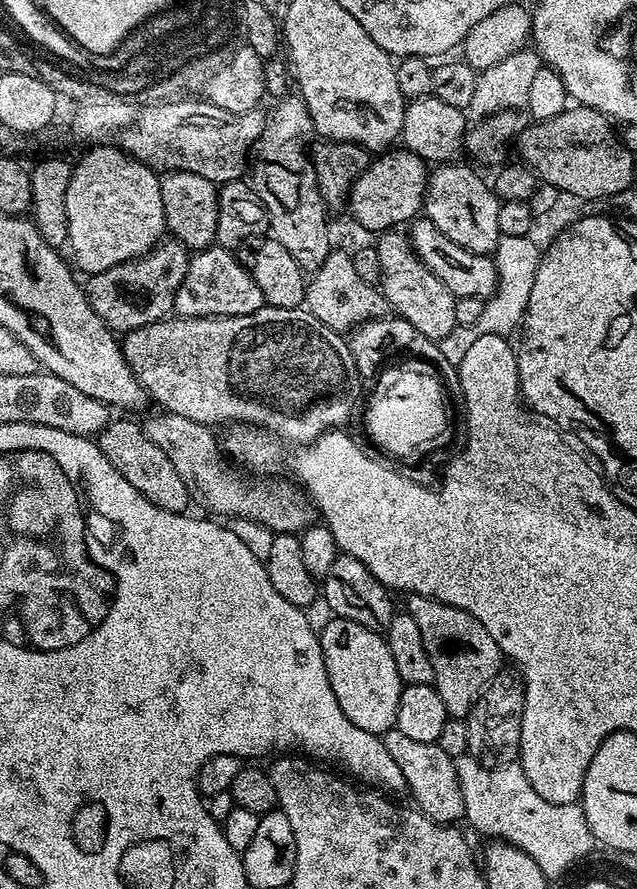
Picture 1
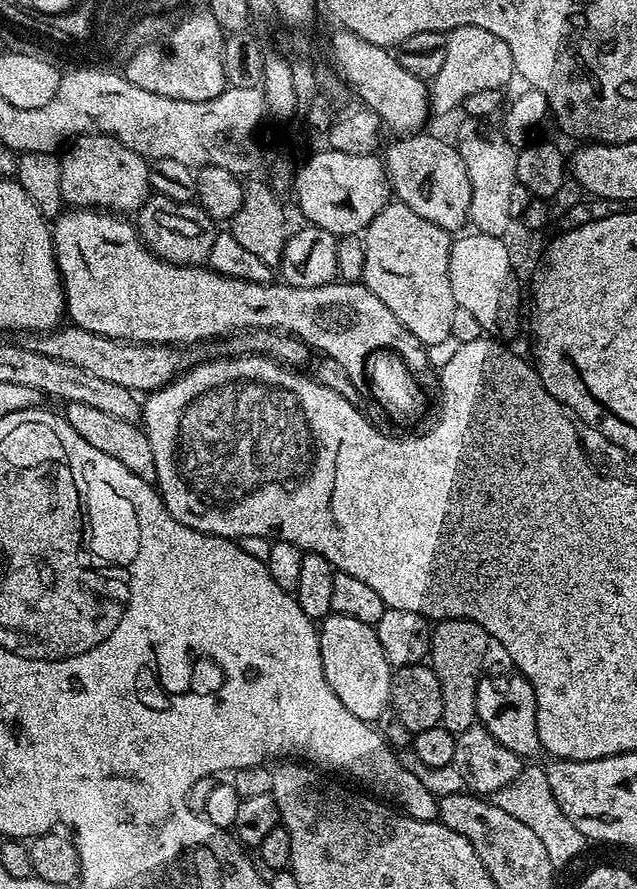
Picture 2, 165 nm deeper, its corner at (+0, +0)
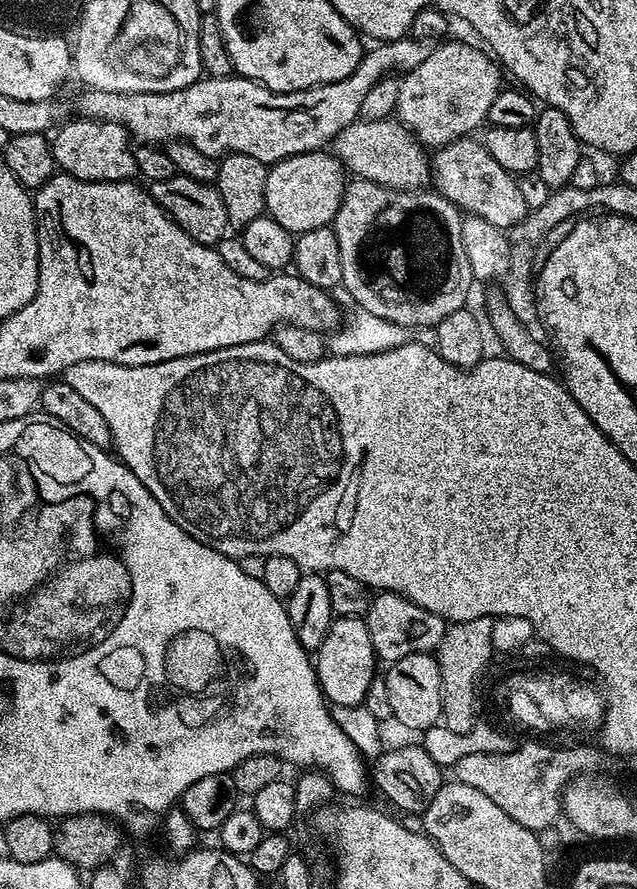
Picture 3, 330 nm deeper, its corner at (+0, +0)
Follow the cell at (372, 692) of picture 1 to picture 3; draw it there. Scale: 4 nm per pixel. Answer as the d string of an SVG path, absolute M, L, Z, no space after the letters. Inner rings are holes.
M336 616L322 646L314 653L316 681L329 705L358 707L363 705L370 682L377 679L378 661L370 642L370 630L359 616Z

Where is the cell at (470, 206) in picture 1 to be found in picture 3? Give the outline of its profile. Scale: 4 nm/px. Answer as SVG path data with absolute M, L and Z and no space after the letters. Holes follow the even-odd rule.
M357 118L353 124L346 126L336 135L330 148L353 177L373 180L387 188L399 188L402 192L418 192L427 189L434 180L432 161L429 153L424 153L427 152L425 145L396 118Z

